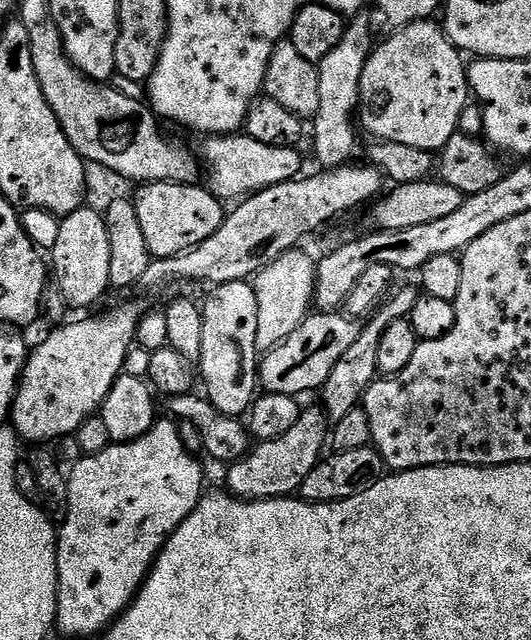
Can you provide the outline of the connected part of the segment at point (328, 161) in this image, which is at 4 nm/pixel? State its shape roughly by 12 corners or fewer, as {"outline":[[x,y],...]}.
{"outline":[[346,28],[316,62],[318,166],[354,160],[361,76],[375,40]]}

